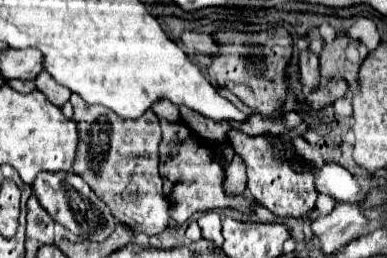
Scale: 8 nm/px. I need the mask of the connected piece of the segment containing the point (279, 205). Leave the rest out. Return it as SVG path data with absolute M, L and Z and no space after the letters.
M232 131L228 135L228 143L244 159L248 169L248 191L260 205L264 205L278 217L296 217L296 219L304 219L316 209L318 193L312 185L312 177L300 177L298 173L292 173L288 165L272 161L272 149L268 149L268 141L264 141L264 135L248 137L244 133Z

